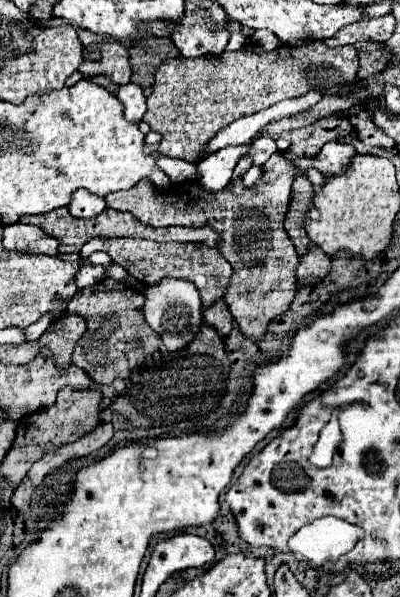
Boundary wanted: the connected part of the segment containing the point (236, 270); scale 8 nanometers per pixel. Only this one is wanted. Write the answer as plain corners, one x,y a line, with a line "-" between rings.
275,153
261,165
261,177
253,187
245,187
243,181
235,181
221,191
207,191
199,181
173,183
169,193
175,195
175,203
165,201
165,191
155,187
151,179
141,179
129,191
119,191
107,195
107,207
117,211
133,213
141,223
153,227
203,227
209,225
219,233
219,253
231,263
233,275
225,301
237,325
247,339
259,341
265,335
267,325
283,315
295,293
297,279
295,267
299,265
299,255
283,229
283,217
289,207
291,183
299,169
295,169
283,153

